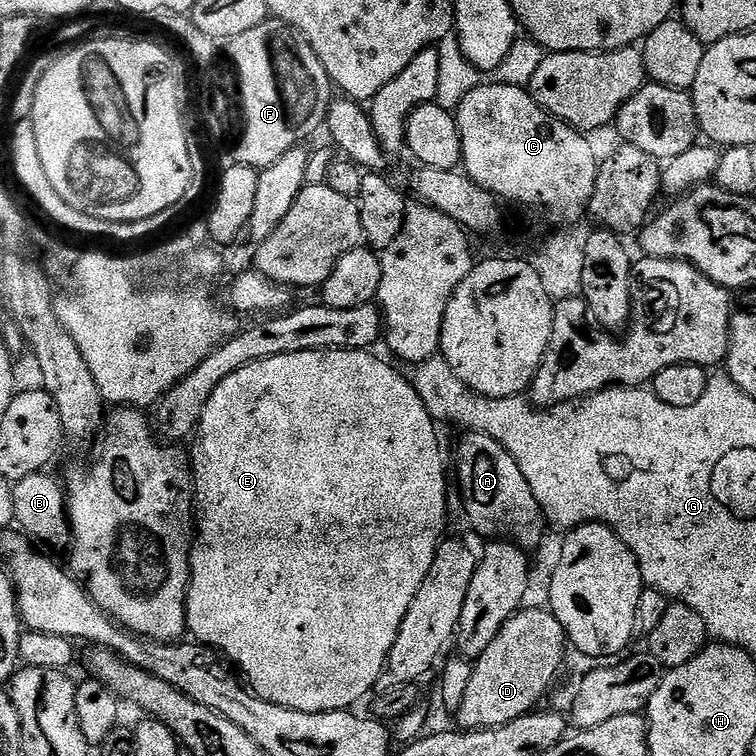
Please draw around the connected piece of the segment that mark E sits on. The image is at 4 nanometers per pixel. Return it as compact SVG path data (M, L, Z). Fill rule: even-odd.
M319 348L319 349L318 349L318 350L310 350L310 351L309 351L309 352L299 352L299 353L298 353L298 354L278 354L278 358L266 358L266 359L265 359L265 360L259 360L259 361L258 361L258 362L254 362L254 363L253 363L253 364L251 364L251 365L250 365L250 366L242 366L242 370L234 370L234 374L230 374L230 378L226 378L226 379L225 379L225 380L223 380L223 381L222 381L222 382L218 382L218 390L214 390L214 394L210 394L210 402L206 402L206 406L205 406L205 407L204 407L204 409L203 409L203 410L202 410L202 418L201 418L201 419L200 419L200 424L199 424L199 425L198 425L198 427L197 427L197 428L196 428L196 431L195 431L195 433L194 433L194 441L195 441L195 440L196 440L196 445L194 445L194 446L193 446L193 448L190 448L190 459L191 459L191 462L192 462L192 479L193 479L193 481L194 481L194 508L195 508L195 511L196 511L196 512L197 512L197 513L198 513L198 523L197 523L197 524L196 524L196 525L195 525L195 528L194 528L194 539L193 539L193 542L192 542L192 550L191 550L191 553L190 553L190 579L189 579L189 582L188 582L188 623L187 623L187 625L186 625L186 628L187 628L187 631L188 631L188 632L189 632L189 633L191 633L191 632L193 632L193 634L194 634L194 635L196 635L196 636L193 636L193 637L195 637L195 639L196 639L196 640L197 640L197 641L199 641L199 643L201 643L201 644L203 644L203 645L205 645L205 646L207 646L207 647L209 647L209 648L211 648L211 649L213 649L213 650L215 650L215 651L216 651L216 652L217 652L217 653L220 653L220 652L225 652L225 654L226 654L226 655L228 655L228 656L229 656L229 658L228 658L228 657L227 657L227 659L228 659L228 660L229 660L229 661L231 661L231 663L232 663L232 664L233 664L233 665L235 665L235 667L236 667L236 668L237 668L237 669L239 669L239 671L240 671L240 672L241 672L241 673L242 673L242 676L243 676L243 672L242 672L242 671L244 671L244 676L245 676L245 677L244 677L244 676L243 676L243 679L244 679L244 680L245 680L245 681L247 681L247 683L248 683L248 684L249 684L249 685L250 685L250 688L251 688L251 691L253 691L253 692L255 692L255 693L256 693L256 695L258 695L258 696L261 696L261 697L262 697L262 698L266 698L266 699L267 699L267 700L269 700L269 701L270 701L270 702L274 702L274 703L275 703L275 704L277 704L277 705L278 705L278 706L286 706L286 707L287 707L287 708L289 708L289 709L290 709L290 710L302 710L302 711L303 711L303 712L342 712L342 711L345 711L345 710L348 710L348 709L351 709L351 708L352 708L352 707L353 707L353 706L356 706L356 705L352 705L352 704L356 704L356 703L358 703L358 702L359 702L359 700L360 700L360 699L362 699L362 698L363 698L363 696L364 696L364 695L366 695L366 694L367 694L367 692L368 692L368 691L370 691L370 690L371 690L371 688L372 688L372 687L373 687L373 688L374 688L374 689L375 689L375 688L376 688L376 687L377 687L377 685L379 685L379 682L380 682L380 675L382 675L382 673L383 673L383 672L384 672L384 670L385 670L385 668L387 668L387 667L388 667L388 655L389 655L389 654L390 654L390 650L391 650L391 649L392 649L392 647L393 647L393 646L394 646L394 642L395 642L395 641L396 641L396 639L397 639L397 638L398 638L398 630L399 630L399 629L400 629L400 627L401 627L401 626L402 626L402 618L406 618L406 610L410 610L410 602L414 602L414 594L418 594L418 590L419 590L419 588L421 588L421 586L422 586L422 582L426 582L426 574L430 574L430 566L434 566L434 558L435 558L435 557L436 557L436 551L438 551L438 550L439 550L439 548L440 548L440 542L441 542L441 539L442 539L442 537L443 537L443 536L444 536L444 535L445 535L445 532L444 532L444 527L446 527L446 526L447 526L447 524L448 524L448 476L449 476L449 480L450 480L450 472L449 472L449 469L448 469L448 472L447 472L447 470L446 470L446 469L444 469L444 456L443 456L443 454L442 454L442 453L440 453L440 436L439 436L439 434L438 434L438 433L436 433L436 428L438 428L438 424L437 424L437 421L435 421L435 420L433 420L433 419L432 419L432 416L431 416L431 414L429 414L429 413L428 413L428 411L427 411L427 410L426 410L426 406L425 406L425 405L424 405L424 403L423 403L423 402L422 402L422 398L421 398L421 397L420 397L420 395L419 395L419 394L418 394L418 390L414 390L414 386L413 386L413 385L412 385L412 382L411 382L411 379L409 379L409 377L408 377L408 376L407 376L407 375L405 375L405 373L404 373L404 376L403 376L403 374L402 374L402 373L400 373L400 372L399 372L399 370L398 370L398 369L396 369L396 368L391 368L391 366L390 366L390 365L388 365L388 364L387 364L387 362L386 362L386 361L384 361L384 360L379 360L379 358L378 358L378 357L376 357L376 356L375 356L375 354L374 354L374 353L375 353L375 351L372 351L372 350L361 350L361 349L359 349L359 348L325 348L325 349L322 349L322 348Z

